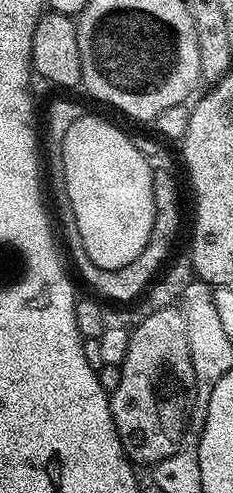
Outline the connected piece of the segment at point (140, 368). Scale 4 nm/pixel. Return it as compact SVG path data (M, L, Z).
M177 305L164 308L160 312L152 312L152 316L148 316L130 330L128 356L124 356L121 368L120 384L114 393L110 394L112 420L116 424L116 432L120 436L120 444L127 458L139 467L150 468L183 449L182 437L187 437L188 434L198 388L188 348L188 328Z

